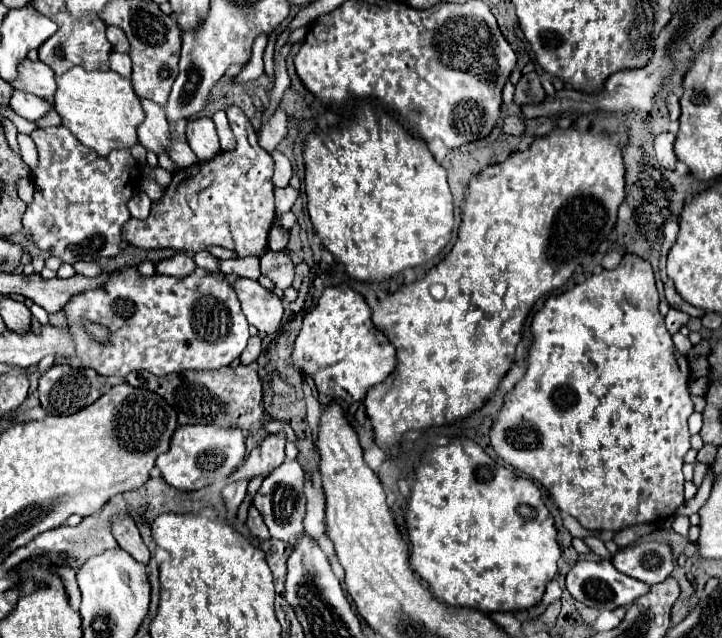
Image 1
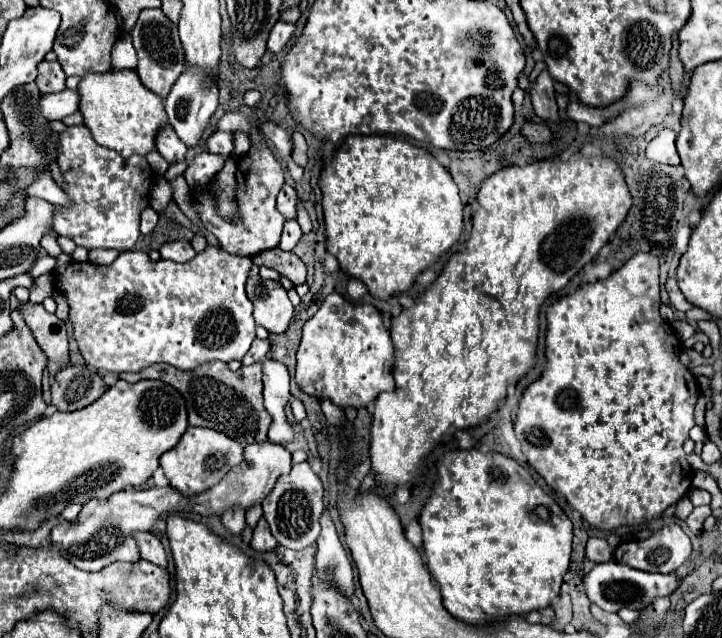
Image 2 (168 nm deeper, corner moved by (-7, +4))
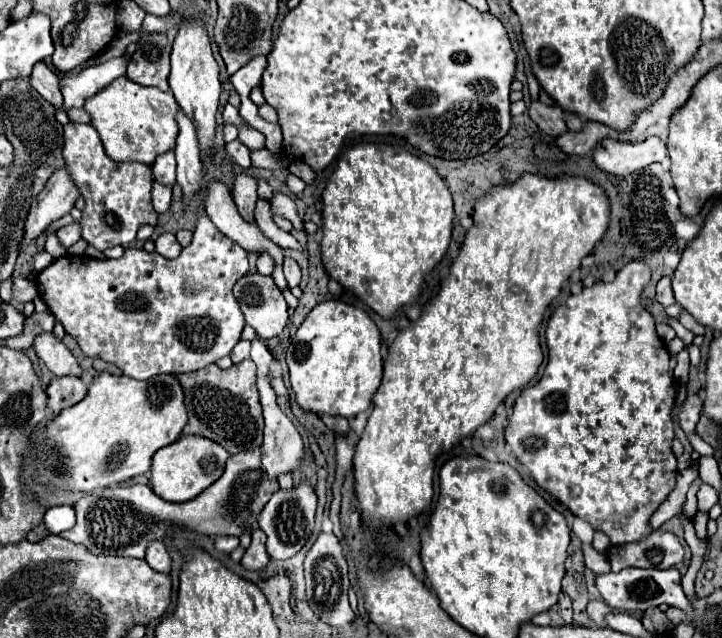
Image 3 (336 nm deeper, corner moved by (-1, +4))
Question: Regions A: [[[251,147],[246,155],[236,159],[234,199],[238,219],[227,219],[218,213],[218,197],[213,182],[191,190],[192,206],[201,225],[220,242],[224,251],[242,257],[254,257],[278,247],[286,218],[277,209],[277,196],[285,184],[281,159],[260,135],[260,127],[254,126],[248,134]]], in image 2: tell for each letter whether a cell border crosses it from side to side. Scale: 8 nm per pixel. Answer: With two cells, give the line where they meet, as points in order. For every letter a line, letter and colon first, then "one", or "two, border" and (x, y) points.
A: one

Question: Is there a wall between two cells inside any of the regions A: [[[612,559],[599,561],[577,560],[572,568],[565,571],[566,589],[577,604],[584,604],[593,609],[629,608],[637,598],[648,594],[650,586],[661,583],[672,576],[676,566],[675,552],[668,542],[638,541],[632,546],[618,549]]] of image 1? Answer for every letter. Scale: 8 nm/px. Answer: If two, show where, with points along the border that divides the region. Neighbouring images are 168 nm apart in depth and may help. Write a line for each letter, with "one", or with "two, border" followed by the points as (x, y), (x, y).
A: two, border (611, 560), (610, 562), (624, 574), (628, 574), (642, 582), (647, 582), (650, 585)

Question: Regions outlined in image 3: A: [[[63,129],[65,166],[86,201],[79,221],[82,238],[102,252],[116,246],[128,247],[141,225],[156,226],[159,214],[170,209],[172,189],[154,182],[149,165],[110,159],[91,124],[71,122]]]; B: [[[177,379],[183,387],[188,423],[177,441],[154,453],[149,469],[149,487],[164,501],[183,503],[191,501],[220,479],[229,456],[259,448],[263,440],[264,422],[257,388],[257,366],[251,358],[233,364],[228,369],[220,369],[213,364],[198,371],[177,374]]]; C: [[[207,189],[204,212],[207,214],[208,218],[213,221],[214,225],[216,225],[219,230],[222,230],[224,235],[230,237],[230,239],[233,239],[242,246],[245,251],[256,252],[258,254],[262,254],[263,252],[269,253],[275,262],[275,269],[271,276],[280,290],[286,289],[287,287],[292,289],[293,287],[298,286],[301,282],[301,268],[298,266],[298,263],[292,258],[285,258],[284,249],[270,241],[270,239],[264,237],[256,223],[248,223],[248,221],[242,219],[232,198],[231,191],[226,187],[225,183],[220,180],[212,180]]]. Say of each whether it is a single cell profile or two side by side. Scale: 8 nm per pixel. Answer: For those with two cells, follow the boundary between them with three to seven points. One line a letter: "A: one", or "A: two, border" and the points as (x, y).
A: two, border (154, 182), (151, 186), (150, 199), (153, 208), (158, 214)
B: two, border (182, 434), (195, 434), (212, 439), (229, 455)
C: two, border (285, 258), (282, 261), (282, 273), (288, 286)

